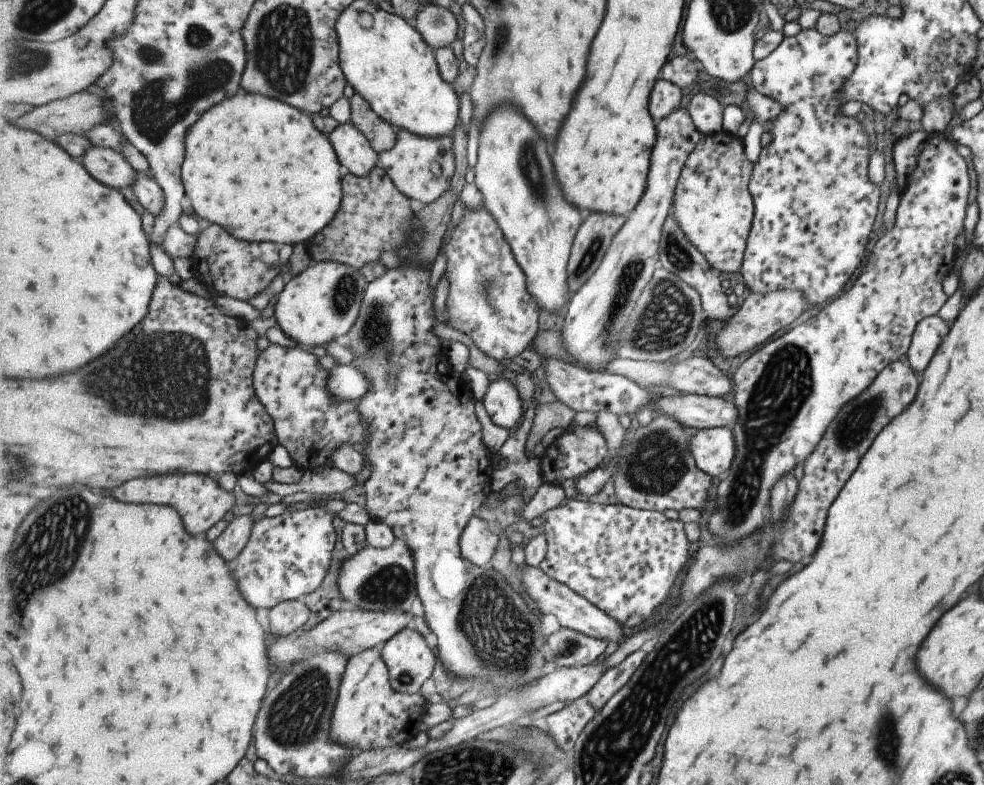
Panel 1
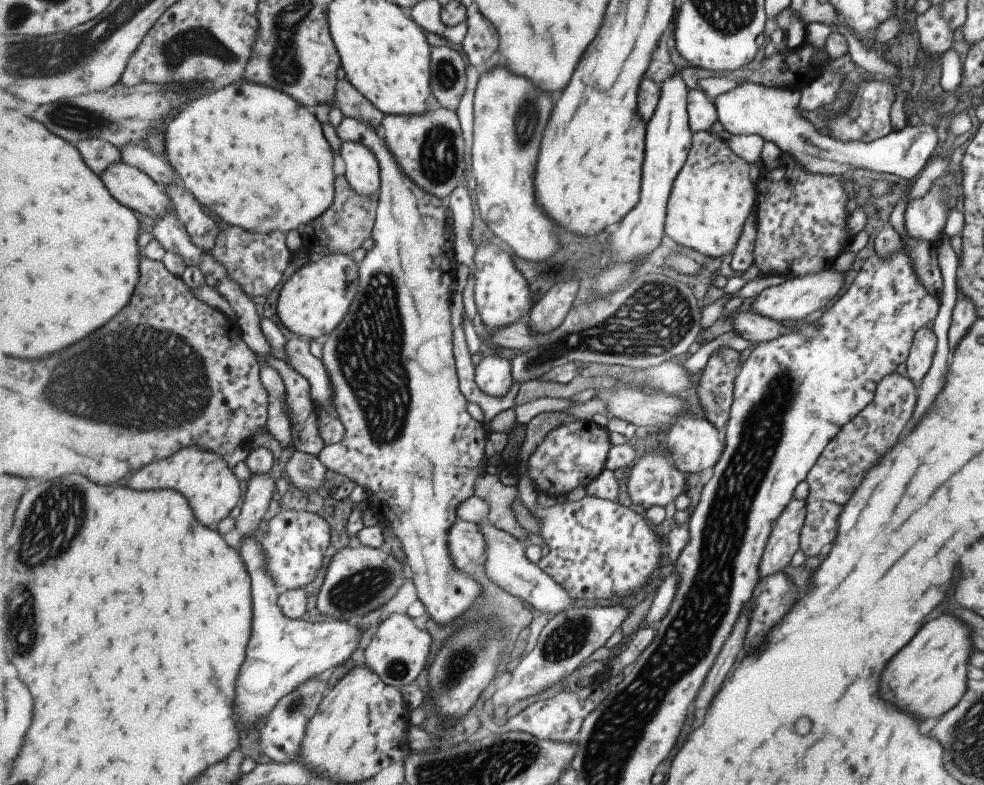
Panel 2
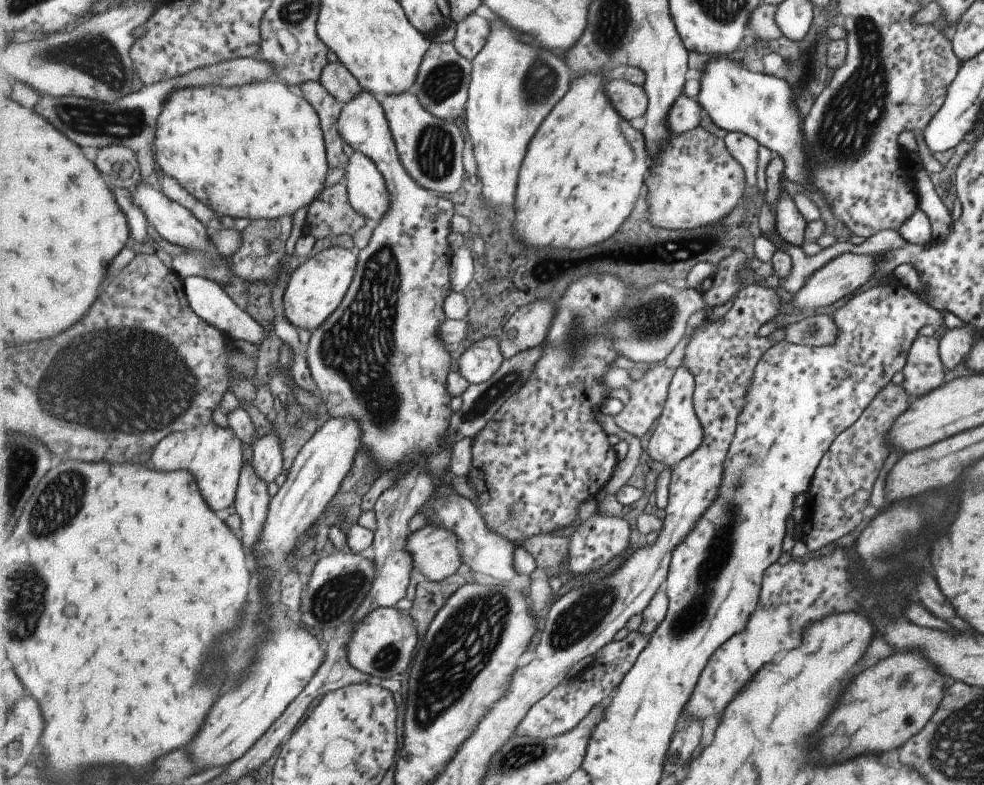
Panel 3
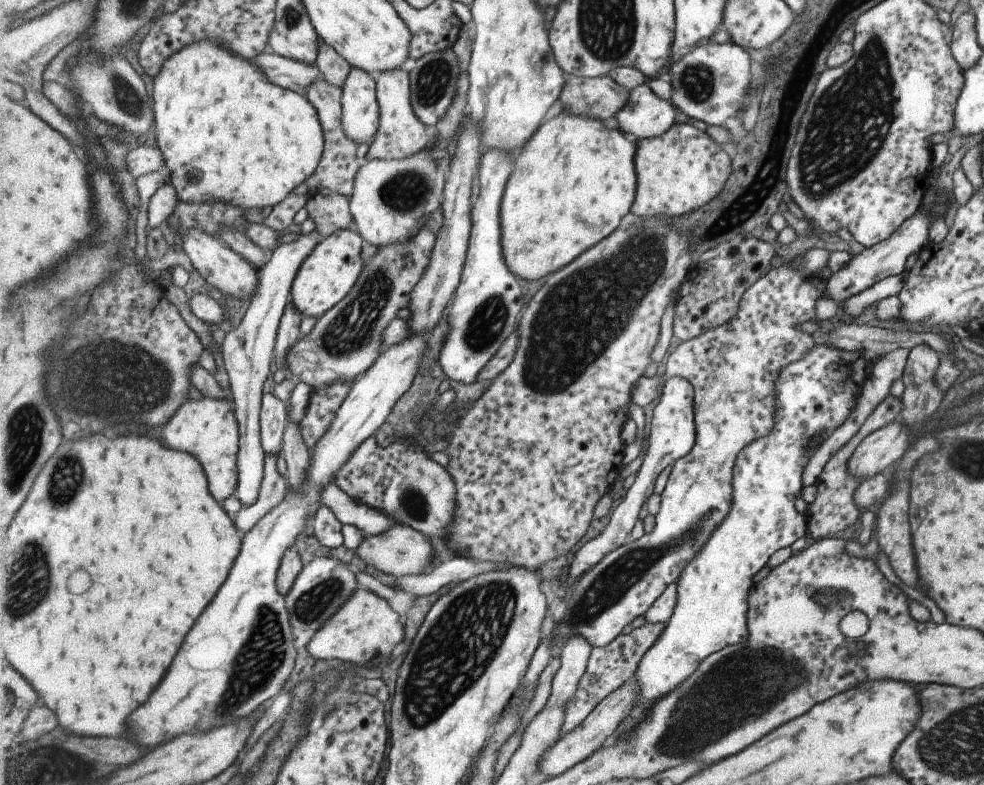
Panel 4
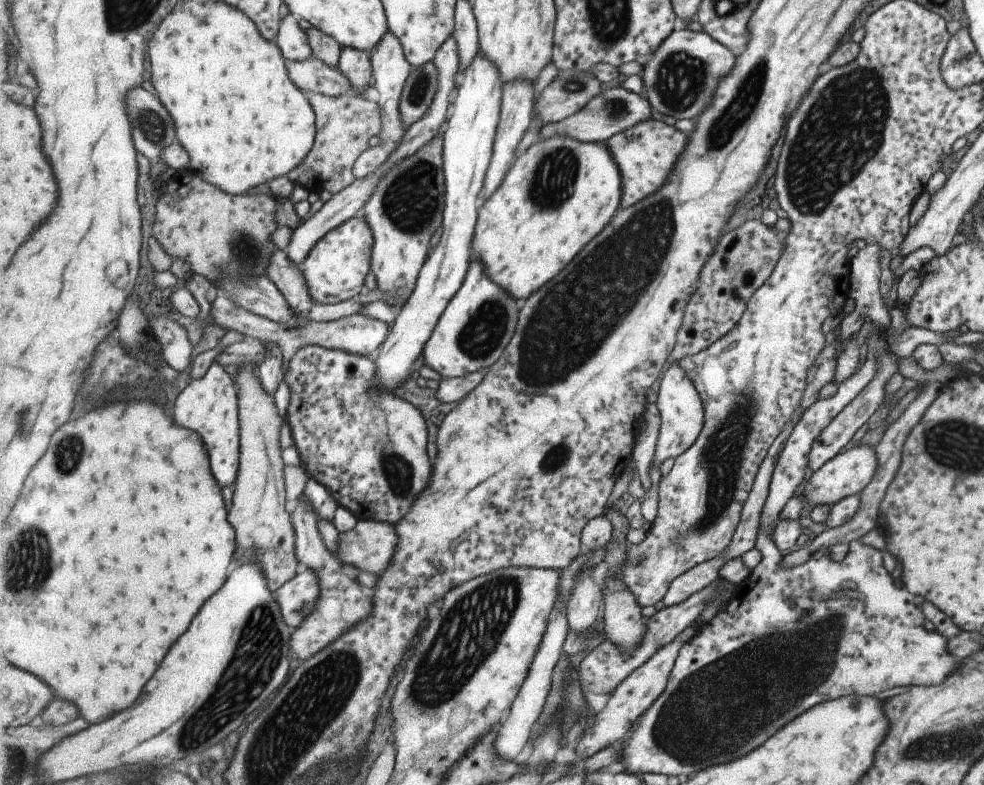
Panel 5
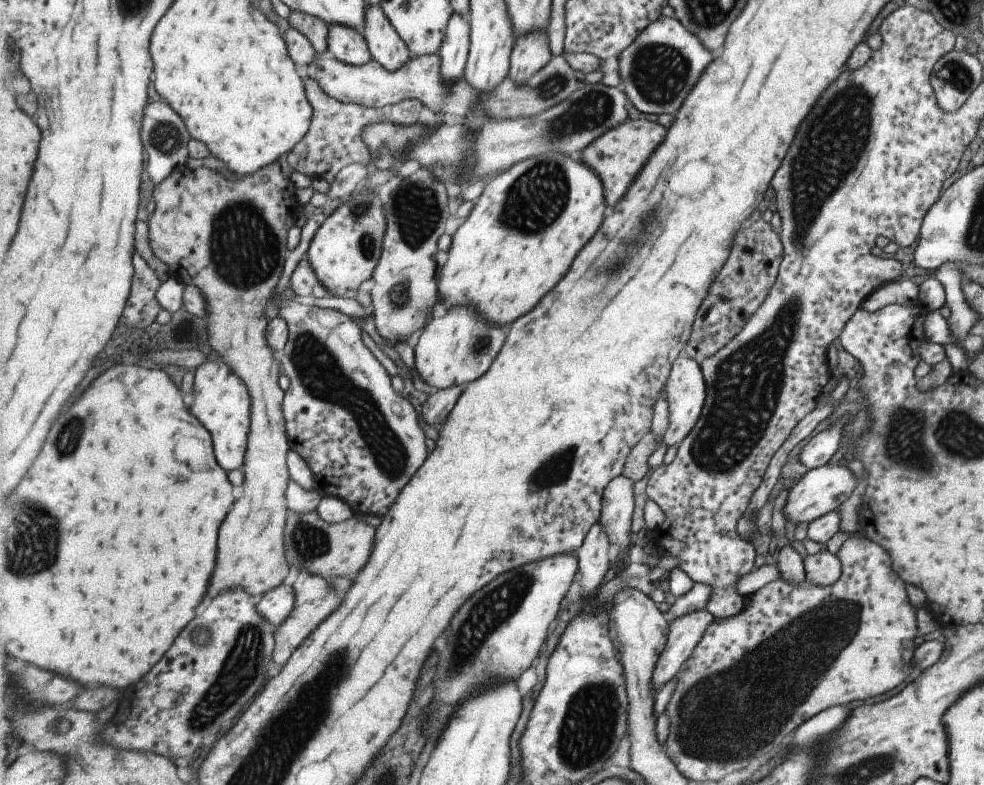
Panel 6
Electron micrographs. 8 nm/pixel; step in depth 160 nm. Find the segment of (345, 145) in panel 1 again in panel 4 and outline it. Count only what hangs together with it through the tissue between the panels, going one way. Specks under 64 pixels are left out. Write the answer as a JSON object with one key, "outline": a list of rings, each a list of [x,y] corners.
{"outline":[[[473,21],[465,23],[462,26],[460,39],[457,40],[455,46],[452,46],[455,54],[459,57],[462,73],[459,77],[454,101],[451,103],[445,116],[434,127],[436,128],[436,134],[438,135],[438,139],[434,144],[435,148],[431,145],[428,149],[423,149],[420,153],[401,160],[366,160],[365,163],[360,164],[360,171],[356,176],[355,192],[349,200],[350,211],[360,235],[367,240],[367,242],[378,248],[378,250],[381,250],[381,247],[388,247],[389,245],[397,245],[398,243],[411,241],[412,238],[415,238],[421,232],[422,227],[431,224],[431,214],[433,214],[435,210],[442,208],[445,198],[444,190],[449,177],[449,146],[451,146],[453,136],[458,134],[460,127],[462,126],[461,118],[467,115],[468,112],[468,94],[470,89],[470,74],[468,70],[472,57],[472,43],[474,42],[473,38],[475,32],[476,29]]]}

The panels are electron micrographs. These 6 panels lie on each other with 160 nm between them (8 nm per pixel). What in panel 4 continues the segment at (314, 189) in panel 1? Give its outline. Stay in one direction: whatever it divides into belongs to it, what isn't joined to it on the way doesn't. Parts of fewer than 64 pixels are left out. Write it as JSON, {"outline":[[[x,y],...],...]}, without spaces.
{"outline":[[[217,39],[197,41],[184,46],[184,49],[178,50],[178,53],[173,54],[164,62],[160,73],[153,79],[154,87],[152,88],[151,97],[154,100],[156,112],[155,140],[164,152],[167,180],[173,183],[173,186],[177,189],[179,201],[198,203],[223,201],[228,206],[235,205],[243,210],[249,210],[249,208],[262,209],[267,208],[267,206],[273,208],[276,204],[284,201],[289,193],[294,192],[294,188],[297,188],[315,172],[325,149],[324,130],[322,129],[318,110],[311,104],[305,94],[296,93],[274,83],[255,61],[236,55]]]}

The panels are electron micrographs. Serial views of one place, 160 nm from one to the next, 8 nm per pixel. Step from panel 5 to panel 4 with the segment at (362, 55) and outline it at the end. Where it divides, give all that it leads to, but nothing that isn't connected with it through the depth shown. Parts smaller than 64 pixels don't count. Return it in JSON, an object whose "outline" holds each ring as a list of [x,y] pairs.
{"outline":[[[353,67],[342,89],[344,129],[350,148],[361,142],[371,146],[380,129],[380,105],[375,76],[362,68]]]}

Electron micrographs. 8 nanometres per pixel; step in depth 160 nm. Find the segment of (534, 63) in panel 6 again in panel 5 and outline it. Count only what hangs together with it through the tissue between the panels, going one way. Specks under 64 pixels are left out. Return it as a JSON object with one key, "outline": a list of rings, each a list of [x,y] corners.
{"outline":[[[516,78],[516,80],[504,84],[500,124],[496,134],[492,164],[489,167],[484,182],[483,200],[485,201],[481,202],[481,204],[485,204],[486,200],[501,186],[506,174],[517,160],[517,158],[515,159],[515,156],[519,155],[517,154],[517,146],[519,146],[521,138],[525,136],[525,132],[529,130],[531,125],[531,114],[534,112],[533,98],[535,98],[535,84],[528,78]]]}

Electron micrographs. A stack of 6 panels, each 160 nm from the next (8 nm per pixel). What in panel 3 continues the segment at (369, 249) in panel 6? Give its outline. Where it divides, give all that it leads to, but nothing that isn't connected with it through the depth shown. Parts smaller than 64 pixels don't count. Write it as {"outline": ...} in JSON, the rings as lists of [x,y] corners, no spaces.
{"outline":[[[334,245],[302,262],[291,274],[284,292],[287,320],[305,330],[314,331],[328,320],[344,301],[356,276],[359,253],[355,249]]]}

